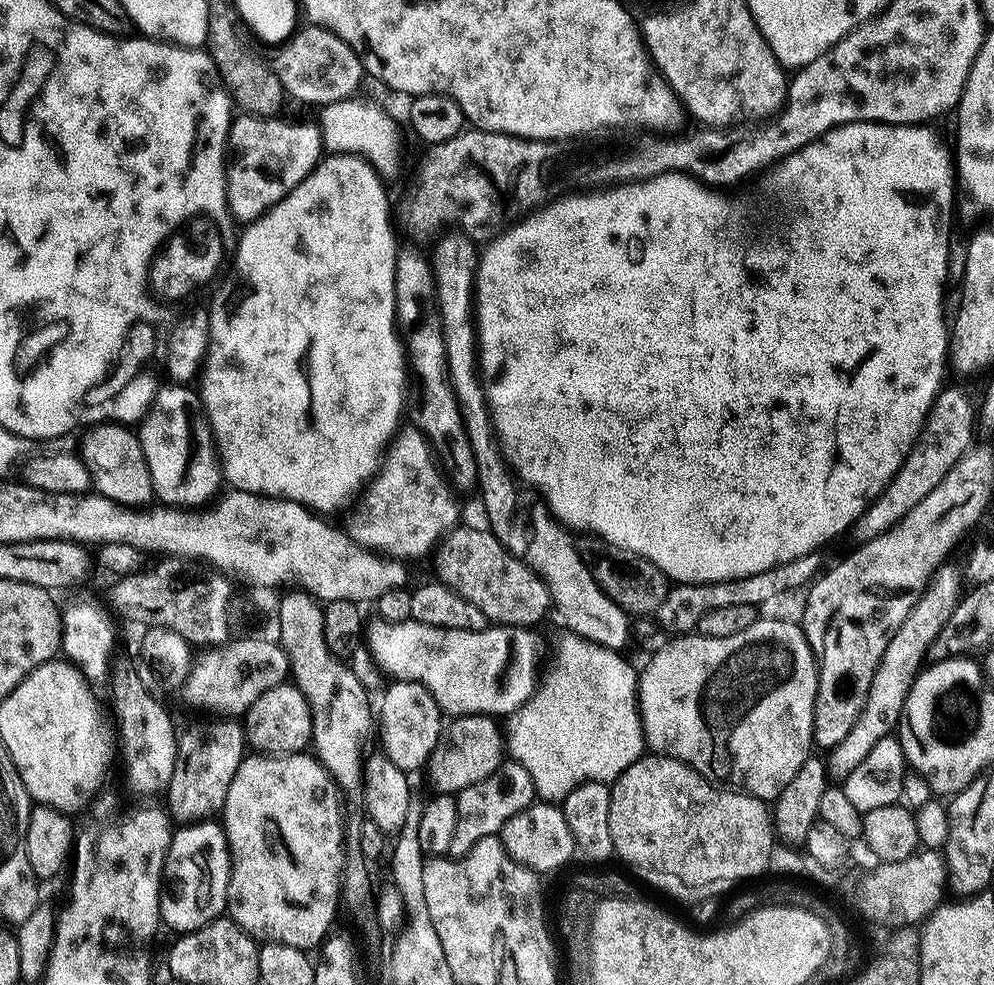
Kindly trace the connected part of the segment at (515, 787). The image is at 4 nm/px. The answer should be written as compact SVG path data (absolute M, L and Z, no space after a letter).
M505 762L500 765L497 772L490 774L490 778L482 778L482 782L474 782L474 786L466 786L462 791L455 793L455 798L458 810L458 826L454 826L454 842L450 842L450 850L447 853L452 858L465 856L482 838L497 835L510 818L514 818L520 811L530 807L537 799L537 795L530 774L526 774L526 766L515 762Z

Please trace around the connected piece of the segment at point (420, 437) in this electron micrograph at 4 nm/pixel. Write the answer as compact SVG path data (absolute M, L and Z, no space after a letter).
M401 427L389 443L371 484L364 489L362 499L359 501L360 509L353 514L352 521L346 525L346 531L352 540L361 544L363 548L371 548L373 551L382 552L387 556L397 558L424 556L428 551L431 553L441 543L442 538L461 523L460 504L456 501L451 487L453 488L453 485L449 483L445 473L438 467L433 449L425 440L424 435L420 433L419 428Z

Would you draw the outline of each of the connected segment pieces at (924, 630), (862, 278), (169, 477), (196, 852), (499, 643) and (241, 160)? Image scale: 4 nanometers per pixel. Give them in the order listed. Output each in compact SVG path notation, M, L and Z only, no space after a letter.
M952 563L941 564L940 569L933 574L932 581L928 583L927 590L918 598L910 614L906 614L906 622L902 622L894 638L890 638L890 646L886 646L886 654L882 654L882 662L878 662L870 694L858 722L854 724L850 734L846 734L846 738L842 738L842 742L838 742L838 746L834 746L827 753L828 775L833 781L843 782L850 774L850 770L854 770L854 766L859 766L862 758L866 758L866 754L870 754L870 750L874 750L874 746L882 742L882 738L897 731L904 714L904 703L910 686L925 663L924 655L931 650L936 639L941 639L944 627L950 622L954 610L962 599L960 587L963 586L964 580L960 577L959 566Z
M871 122L842 124L838 128L832 128L825 136L818 137L814 142L802 146L794 154L781 160L765 175L769 176L760 184L764 197L757 202L753 212L747 212L742 201L723 196L723 191L708 187L695 176L673 170L661 176L650 177L649 180L615 185L611 191L613 194L606 198L603 191L592 190L587 194L580 194L584 196L572 197L566 205L553 199L536 208L531 214L525 215L521 224L506 229L497 240L489 239L483 245L476 270L479 314L474 321L482 345L479 373L482 375L487 401L492 407L492 427L498 437L498 447L509 468L525 485L533 484L541 492L537 493L561 524L572 530L584 528L580 530L593 534L603 543L605 540L605 545L625 548L654 562L658 570L666 573L669 581L678 584L709 584L746 578L750 574L762 574L762 570L770 570L792 559L802 558L803 555L823 549L823 544L830 543L835 536L842 535L846 530L848 532L859 521L860 515L886 490L888 483L895 478L902 464L906 462L912 447L916 445L920 431L924 429L924 423L936 396L939 395L940 389L945 387L944 371L949 371L950 368L950 320L944 307L944 284L949 283L947 254L954 227L952 187L957 187L958 177L954 171L953 155L949 149L948 152L944 149L943 142L930 129L931 127L915 124Z
M168 382L165 385L165 388L164 385L157 387L148 413L139 421L140 445L142 452L146 454L155 499L164 506L196 510L207 505L221 491L222 476L218 471L215 455L192 456L192 436L199 434L200 424L202 428L202 405L199 395L193 389L192 392L188 389L191 387L180 382Z
M205 818L195 822L185 823L183 826L177 827L172 833L172 841L168 847L168 857L164 863L164 884L166 891L160 897L160 919L165 925L168 924L173 928L173 933L183 934L186 932L196 932L202 926L206 926L212 920L221 919L225 915L228 907L228 887L230 886L230 878L232 877L232 851L228 848L228 835L224 833L224 825L219 819Z
M377 619L376 624L369 623L366 628L366 648L372 651L372 656L376 659L376 664L384 672L389 672L396 680L417 680L420 684L430 690L432 697L436 699L436 705L441 713L449 717L457 716L491 716L493 718L504 718L521 708L522 705L535 694L538 687L538 675L536 671L540 668L540 640L535 636L532 628L516 628L512 624L498 624L489 626L482 630L450 630L449 628L439 628L438 626L426 626L416 620L410 619L401 624L387 624L382 619Z
M240 114L228 129L228 211L243 222L257 220L279 200L286 198L286 194L290 194L302 178L309 176L322 159L321 132L315 123L287 124L280 119Z

